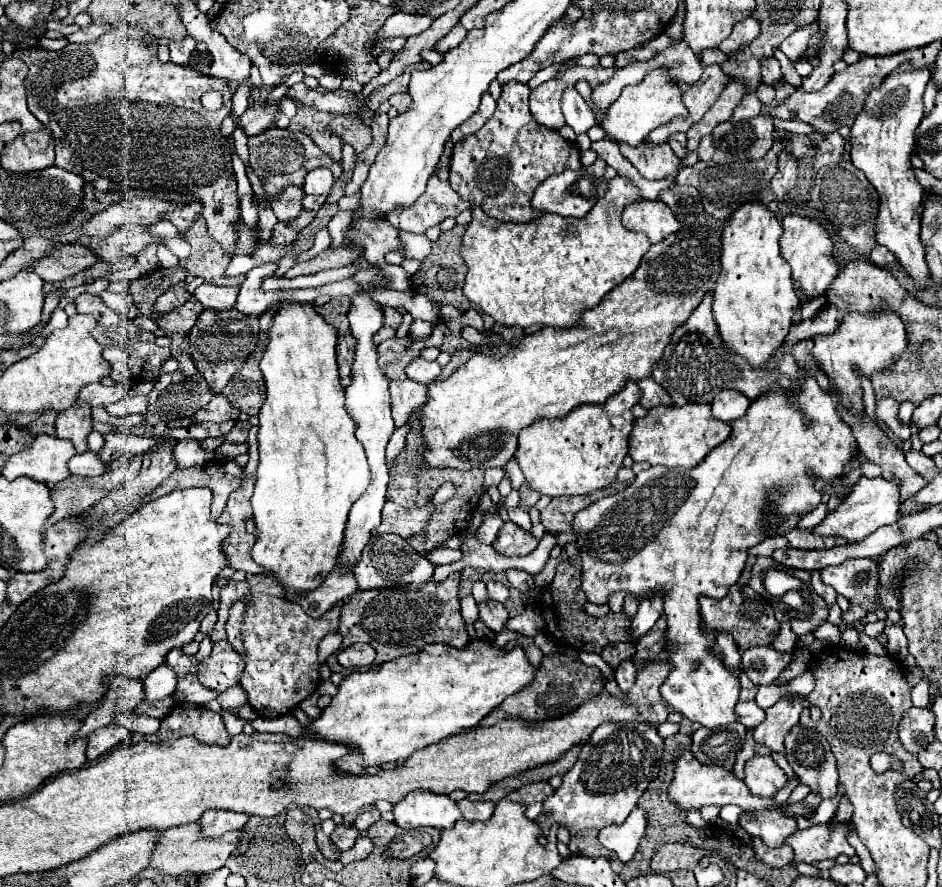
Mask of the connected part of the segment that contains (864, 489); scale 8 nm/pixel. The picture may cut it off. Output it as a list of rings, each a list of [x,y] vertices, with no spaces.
[[[861,477],[855,485],[853,491],[847,493],[841,503],[827,513],[827,517],[813,527],[815,535],[841,535],[847,541],[859,541],[863,537],[867,537],[869,533],[873,533],[875,529],[895,523],[899,511],[899,483],[895,481],[885,481],[883,477],[877,479],[867,479]]]

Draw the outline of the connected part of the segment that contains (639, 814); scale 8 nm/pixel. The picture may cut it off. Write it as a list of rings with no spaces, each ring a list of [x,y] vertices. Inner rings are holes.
[[[635,807],[635,811],[625,819],[619,827],[605,827],[599,831],[599,843],[609,851],[617,853],[617,857],[627,863],[633,859],[639,839],[645,833],[645,811]]]

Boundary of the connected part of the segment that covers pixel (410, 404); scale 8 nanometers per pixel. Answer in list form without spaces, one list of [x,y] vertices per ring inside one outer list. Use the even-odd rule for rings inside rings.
[[[411,379],[405,381],[391,381],[391,399],[393,399],[393,419],[397,427],[407,423],[407,417],[415,407],[421,407],[427,401],[425,385],[419,385]]]

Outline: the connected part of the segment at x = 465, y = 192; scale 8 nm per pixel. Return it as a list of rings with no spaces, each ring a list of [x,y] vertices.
[[[509,81],[503,85],[503,93],[497,99],[497,109],[491,115],[491,119],[475,133],[465,137],[453,147],[451,153],[451,175],[449,183],[459,193],[461,199],[471,199],[473,205],[481,207],[487,215],[499,219],[499,221],[513,221],[513,223],[527,223],[541,213],[531,209],[531,197],[533,191],[551,175],[563,173],[565,169],[581,169],[579,163],[579,147],[575,143],[565,141],[557,131],[551,131],[547,127],[541,127],[535,123],[535,119],[529,113],[529,93],[531,89],[523,83]]]

